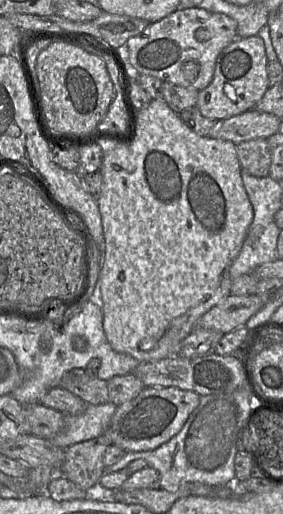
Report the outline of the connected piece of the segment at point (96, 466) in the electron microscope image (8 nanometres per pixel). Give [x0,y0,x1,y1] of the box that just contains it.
[61,434,110,491]

